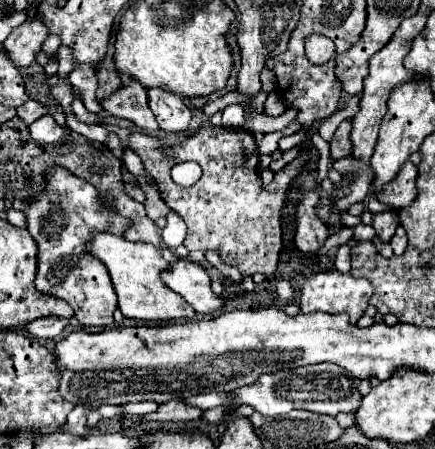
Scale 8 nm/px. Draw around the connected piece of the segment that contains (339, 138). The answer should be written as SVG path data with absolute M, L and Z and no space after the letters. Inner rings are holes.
M344 120L336 128L334 138L330 140L330 158L332 158L332 162L342 160L342 158L346 158L350 154L350 140L348 140L348 136L350 136L350 120Z

